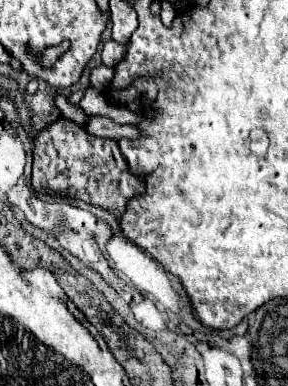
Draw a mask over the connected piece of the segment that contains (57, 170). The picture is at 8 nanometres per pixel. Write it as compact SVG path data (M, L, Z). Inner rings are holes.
M59 117L41 129L33 139L33 171L31 185L35 191L65 193L71 199L81 199L89 205L123 215L127 201L145 193L143 175L133 175L123 159L117 141L87 135L81 125Z

